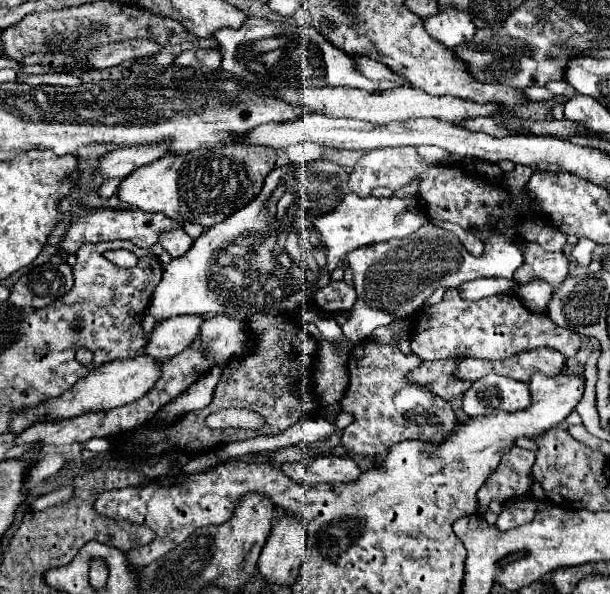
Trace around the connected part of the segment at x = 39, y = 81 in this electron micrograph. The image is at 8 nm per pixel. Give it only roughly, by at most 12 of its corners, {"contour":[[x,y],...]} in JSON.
{"contour":[[77,74],[27,76],[30,86],[79,86]]}

